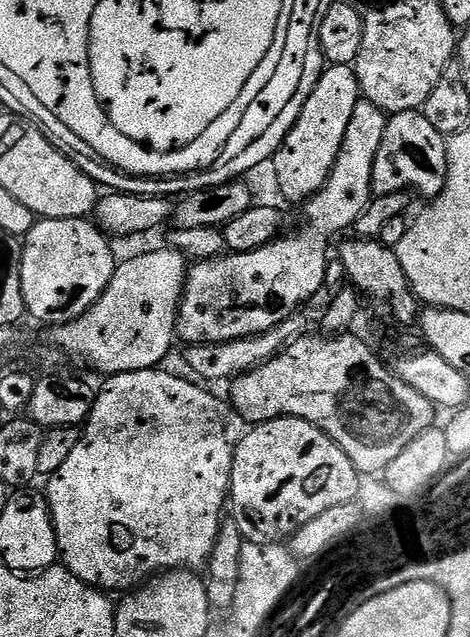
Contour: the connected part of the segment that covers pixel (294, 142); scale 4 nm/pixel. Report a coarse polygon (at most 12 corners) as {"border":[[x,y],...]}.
{"border":[[328,65],[272,156],[276,185],[307,203],[330,179],[362,99]]}

